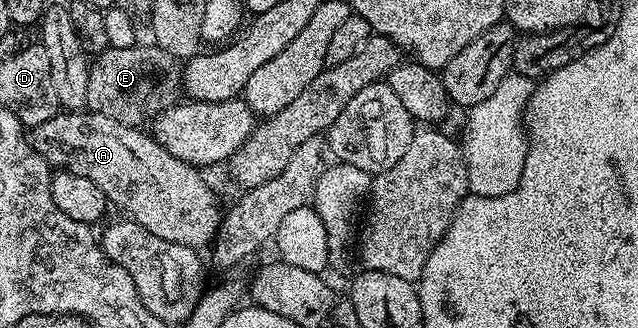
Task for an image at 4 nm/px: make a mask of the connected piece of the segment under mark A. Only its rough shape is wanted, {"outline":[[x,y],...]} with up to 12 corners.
{"outline":[[113,116],[30,131],[52,167],[145,232],[207,248],[219,202],[196,167]]}

